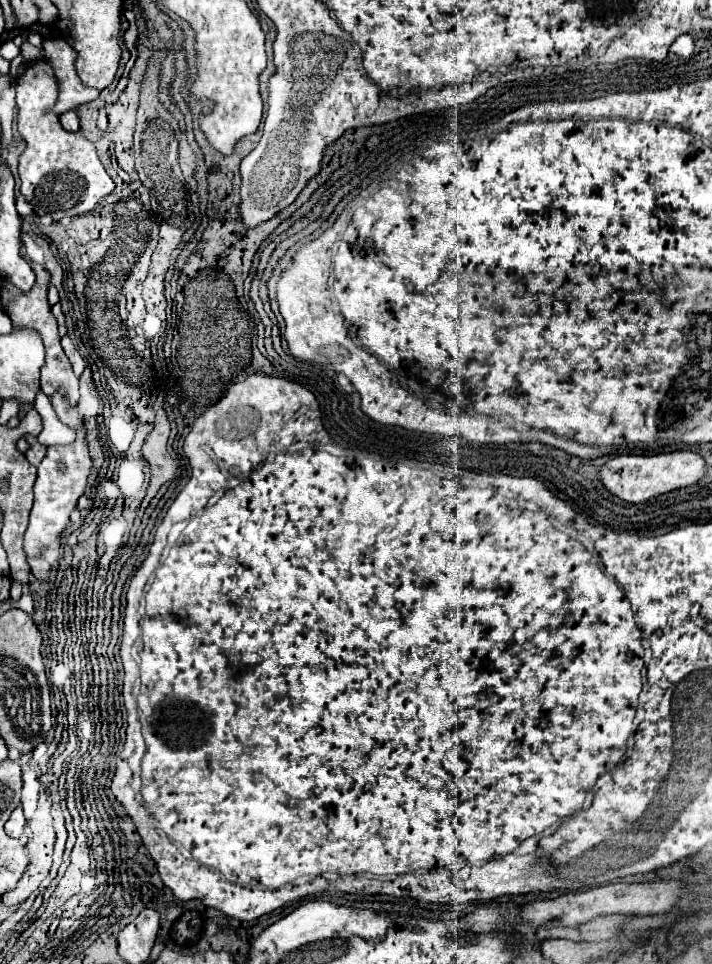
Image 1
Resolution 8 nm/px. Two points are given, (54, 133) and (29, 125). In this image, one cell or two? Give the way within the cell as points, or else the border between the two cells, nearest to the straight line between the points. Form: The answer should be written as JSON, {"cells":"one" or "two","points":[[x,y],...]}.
{"cells":"one","points":[[38,135]]}

